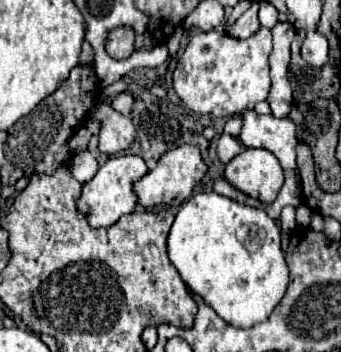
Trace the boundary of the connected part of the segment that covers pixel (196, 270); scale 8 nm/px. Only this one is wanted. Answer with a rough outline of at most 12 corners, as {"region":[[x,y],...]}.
{"region":[[218,193],[182,203],[168,255],[224,321],[288,287],[280,227]]}

